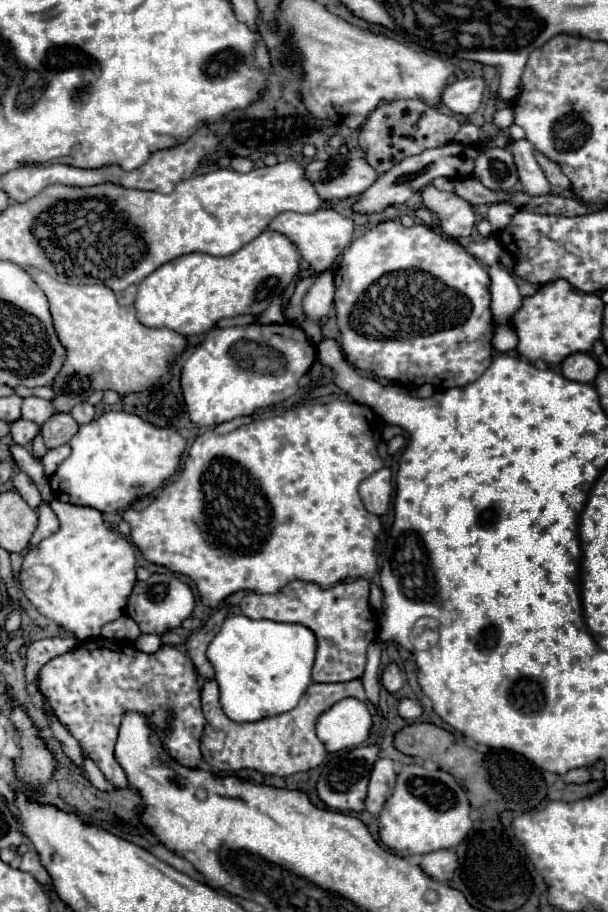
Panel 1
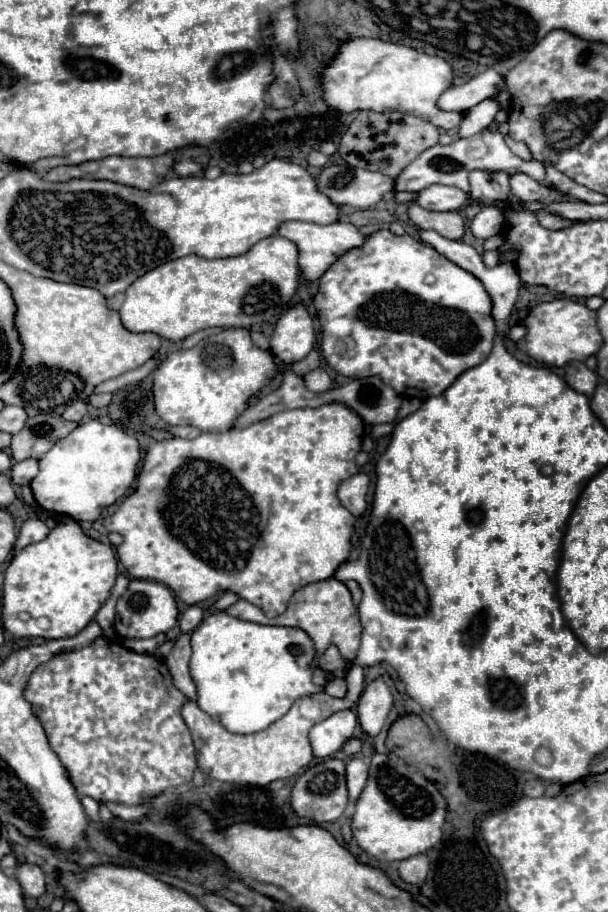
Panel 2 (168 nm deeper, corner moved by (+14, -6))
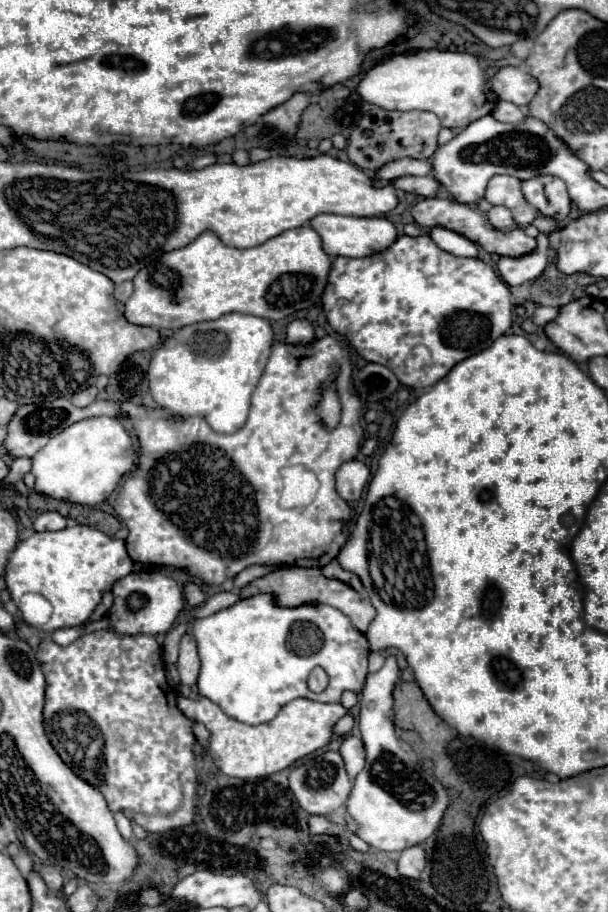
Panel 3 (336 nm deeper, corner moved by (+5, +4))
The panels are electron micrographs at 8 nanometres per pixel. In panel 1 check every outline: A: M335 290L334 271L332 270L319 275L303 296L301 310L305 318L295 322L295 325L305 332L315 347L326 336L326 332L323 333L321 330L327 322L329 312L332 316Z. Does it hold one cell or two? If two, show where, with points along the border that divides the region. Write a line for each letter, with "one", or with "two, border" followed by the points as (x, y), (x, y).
A: one

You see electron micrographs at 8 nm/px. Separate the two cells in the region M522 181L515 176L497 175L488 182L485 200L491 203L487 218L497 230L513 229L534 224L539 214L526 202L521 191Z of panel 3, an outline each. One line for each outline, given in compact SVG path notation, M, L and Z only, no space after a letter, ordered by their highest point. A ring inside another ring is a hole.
M497 175L488 182L485 191L485 200L491 205L506 206L514 217L517 227L525 227L534 224L539 214L537 210L526 202L521 191L522 181L515 176Z
M491 205L486 215L491 226L497 228L497 230L513 229L516 226L514 217L506 206Z

